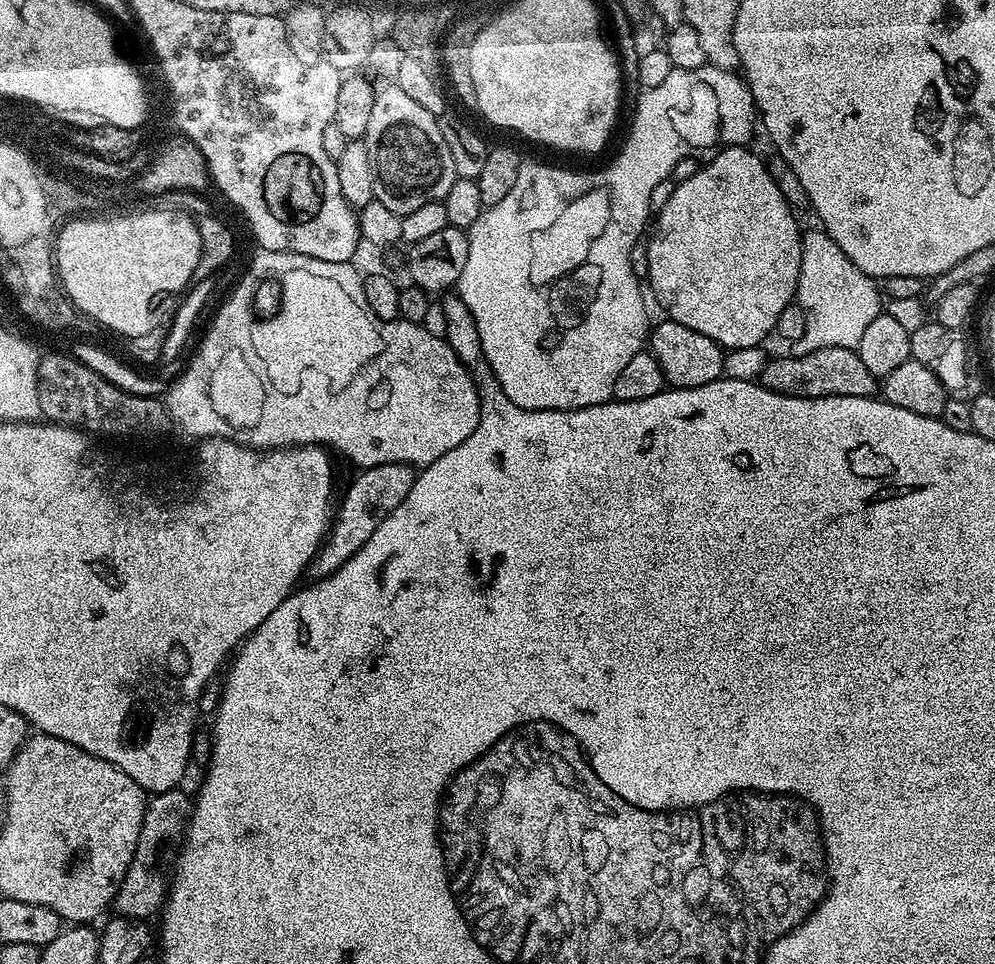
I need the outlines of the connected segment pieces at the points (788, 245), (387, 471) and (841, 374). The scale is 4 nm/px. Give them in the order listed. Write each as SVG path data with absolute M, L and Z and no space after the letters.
M748 146L721 147L715 153L717 156L709 164L701 166L694 178L686 178L686 182L677 184L666 208L655 217L654 227L651 229L652 240L647 241L647 283L652 284L652 292L656 295L657 302L668 311L665 312L667 319L682 322L682 326L690 326L690 330L698 330L698 334L706 334L706 338L710 338L725 350L763 345L763 340L775 333L778 316L782 314L782 310L786 310L788 304L795 301L798 274L802 270L802 227L796 221L797 213L786 202L786 198L782 198L782 190L778 190L778 182L774 182L774 178L768 173L767 163L763 159L759 160L750 149Z
M383 463L363 469L349 486L341 504L339 501L332 527L310 566L313 577L324 579L344 565L366 544L374 530L402 504L417 478L415 467L406 463Z
M830 346L801 356L785 354L781 360L769 359L758 380L771 392L781 392L784 396L801 396L807 400L823 396L872 398L878 392L878 377L866 370L859 351L842 346Z

